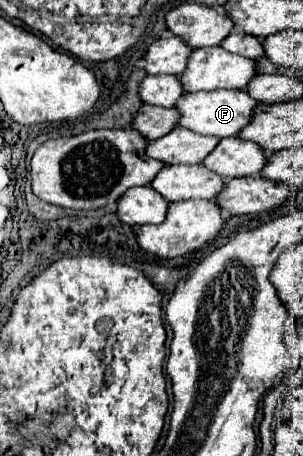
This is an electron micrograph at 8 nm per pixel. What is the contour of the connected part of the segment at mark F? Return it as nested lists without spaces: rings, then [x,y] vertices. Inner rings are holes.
[[[211,90],[211,92],[193,92],[193,94],[183,94],[175,108],[181,112],[179,126],[197,130],[197,134],[209,134],[217,138],[227,138],[239,134],[253,116],[255,100],[247,96],[243,90]]]

